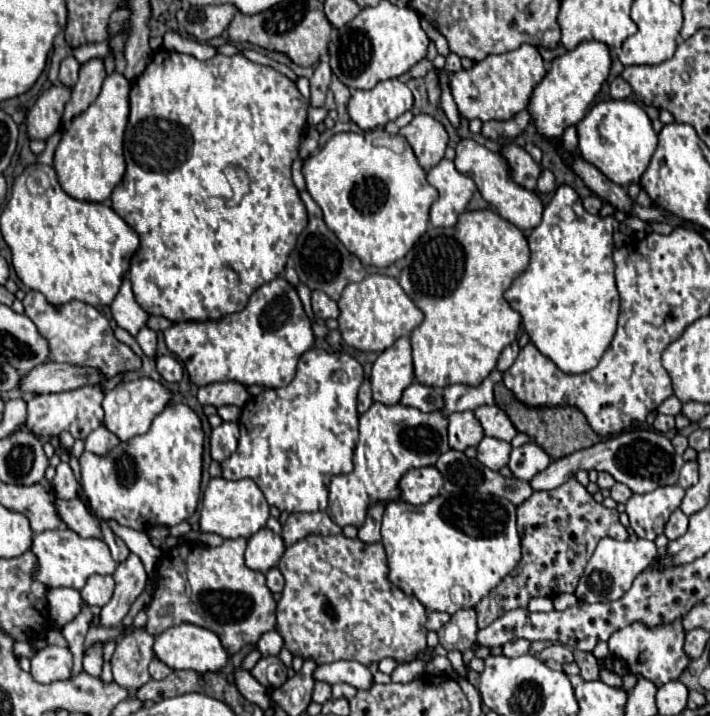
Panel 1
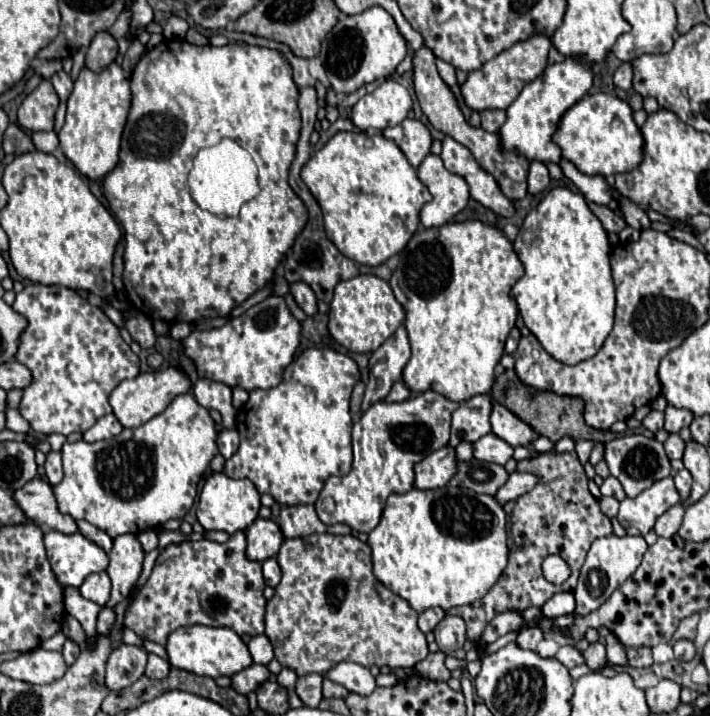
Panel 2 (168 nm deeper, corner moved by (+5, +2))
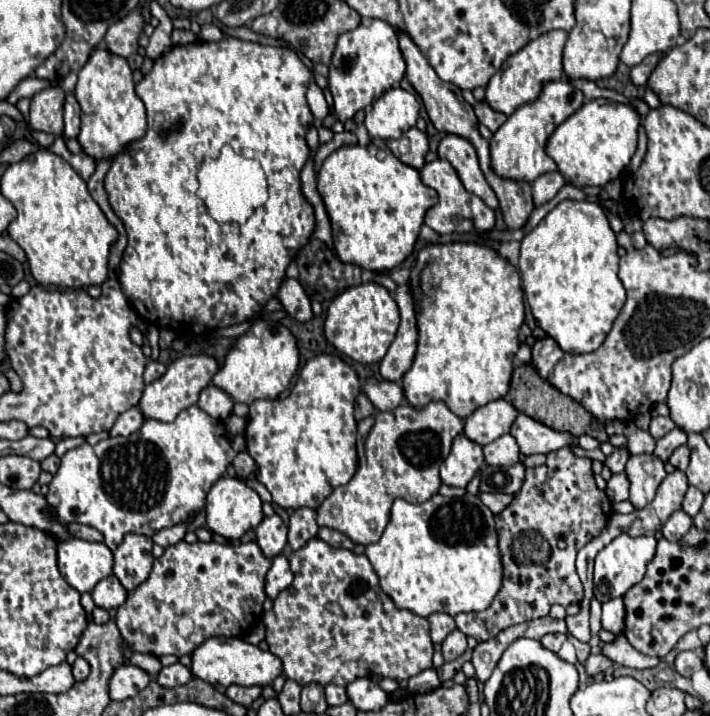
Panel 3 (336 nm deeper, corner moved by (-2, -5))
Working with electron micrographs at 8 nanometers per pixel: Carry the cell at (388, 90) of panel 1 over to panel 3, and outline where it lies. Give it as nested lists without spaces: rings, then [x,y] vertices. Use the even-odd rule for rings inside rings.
[[[392,87],[366,111],[364,125],[372,139],[398,139],[404,131],[416,125],[418,113],[418,99],[402,87]]]

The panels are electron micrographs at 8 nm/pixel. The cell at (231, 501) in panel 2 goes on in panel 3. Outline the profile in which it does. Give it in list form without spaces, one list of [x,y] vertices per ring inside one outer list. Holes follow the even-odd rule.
[[[220,477],[206,495],[206,523],[210,531],[226,537],[226,539],[240,539],[248,529],[256,529],[258,523],[264,519],[262,501],[254,489],[250,489],[244,481],[232,477]]]

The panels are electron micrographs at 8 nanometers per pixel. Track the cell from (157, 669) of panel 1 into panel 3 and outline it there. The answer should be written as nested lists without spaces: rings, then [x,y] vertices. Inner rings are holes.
[[[174,663],[174,665],[162,667],[156,681],[162,687],[176,687],[176,685],[184,685],[190,677],[192,677],[192,673],[188,671],[188,667],[184,667],[182,663]]]

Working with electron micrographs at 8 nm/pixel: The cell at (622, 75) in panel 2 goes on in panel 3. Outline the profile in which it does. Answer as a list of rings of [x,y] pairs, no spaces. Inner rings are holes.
[[[656,53],[656,55],[648,55],[640,65],[632,67],[632,71],[630,71],[630,81],[632,81],[636,87],[646,85],[648,77],[650,77],[652,69],[656,67],[656,63],[660,61],[660,57],[662,57],[662,55],[658,55],[658,53]]]

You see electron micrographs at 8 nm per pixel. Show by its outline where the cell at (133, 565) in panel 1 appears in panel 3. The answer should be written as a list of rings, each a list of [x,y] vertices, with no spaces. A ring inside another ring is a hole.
[[[126,535],[114,551],[114,575],[128,593],[148,579],[152,563],[152,539],[146,535]]]

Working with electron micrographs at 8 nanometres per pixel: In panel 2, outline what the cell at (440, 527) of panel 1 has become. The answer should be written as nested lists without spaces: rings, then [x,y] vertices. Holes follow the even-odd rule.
[[[459,486],[435,490],[413,488],[405,494],[391,494],[379,526],[369,534],[367,544],[373,550],[373,574],[377,580],[401,596],[415,612],[439,606],[449,610],[479,600],[497,582],[507,566],[507,518],[503,506],[489,494],[469,492]]]

